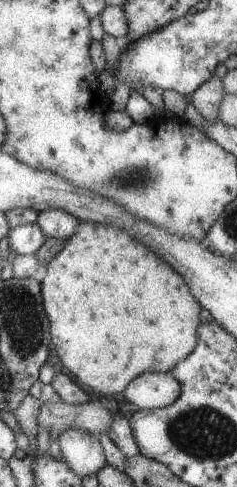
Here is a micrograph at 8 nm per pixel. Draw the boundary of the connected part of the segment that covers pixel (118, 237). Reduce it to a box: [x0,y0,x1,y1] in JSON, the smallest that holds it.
[41,222,201,396]

